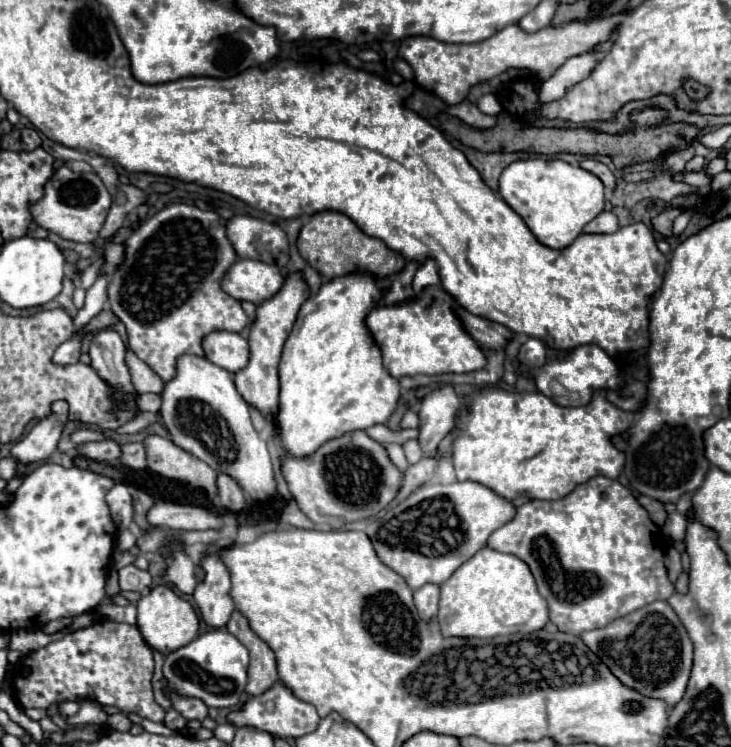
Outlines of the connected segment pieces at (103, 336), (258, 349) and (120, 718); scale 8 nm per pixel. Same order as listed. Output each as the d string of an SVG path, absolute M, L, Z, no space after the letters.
M104 329L98 331L90 341L90 359L92 367L98 371L102 379L106 379L116 391L116 401L128 401L128 395L134 393L130 383L130 373L124 363L124 341L122 337L112 331Z
M300 273L290 275L284 281L284 287L268 301L260 303L256 309L256 321L250 329L250 363L234 375L234 383L242 399L256 407L268 421L274 421L274 413L278 413L278 361L282 355L282 347L294 327L298 309L310 297L310 289Z
M118 713L118 715L110 715L108 721L104 723L104 727L108 729L118 729L118 731L130 731L130 721L126 715Z

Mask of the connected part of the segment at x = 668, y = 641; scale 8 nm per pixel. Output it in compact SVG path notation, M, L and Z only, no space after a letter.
M654 601L628 617L620 617L602 629L586 631L580 637L624 685L642 695L660 697L668 707L684 697L692 669L692 643L678 615L666 601Z

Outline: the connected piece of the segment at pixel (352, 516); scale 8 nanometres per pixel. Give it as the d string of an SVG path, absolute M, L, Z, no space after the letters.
M352 431L342 437L330 439L310 457L290 457L288 453L284 453L282 455L282 475L288 483L290 493L296 499L300 511L304 515L308 515L316 525L330 523L334 527L340 527L342 523L348 523L348 521L362 521L362 519L372 517L378 511L382 511L396 497L396 493L400 489L400 479L402 479L402 473L388 459L386 449L380 443L376 443L374 439L370 439L364 431Z

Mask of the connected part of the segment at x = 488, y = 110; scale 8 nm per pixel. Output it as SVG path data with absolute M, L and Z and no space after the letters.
M482 95L478 101L478 109L486 115L498 115L502 111L502 105L496 95Z

